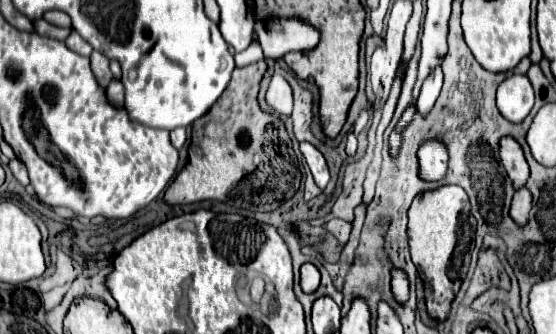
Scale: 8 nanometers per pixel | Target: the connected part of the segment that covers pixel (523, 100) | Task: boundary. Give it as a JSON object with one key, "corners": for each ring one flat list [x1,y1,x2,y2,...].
{"corners":[[514,74,498,86,496,94,500,114,510,122,522,122,534,106,534,90,526,76]]}

